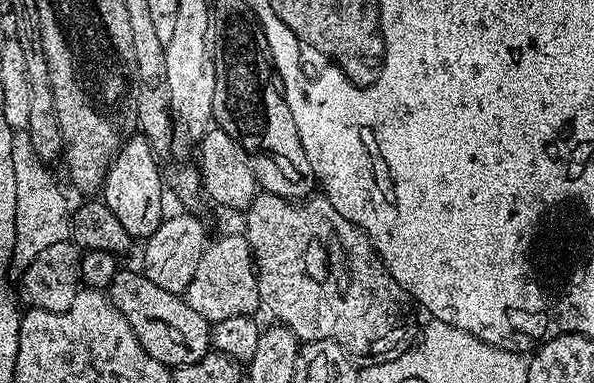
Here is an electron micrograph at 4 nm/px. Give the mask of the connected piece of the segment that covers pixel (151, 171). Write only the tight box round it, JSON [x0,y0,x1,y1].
[104,136,162,240]

